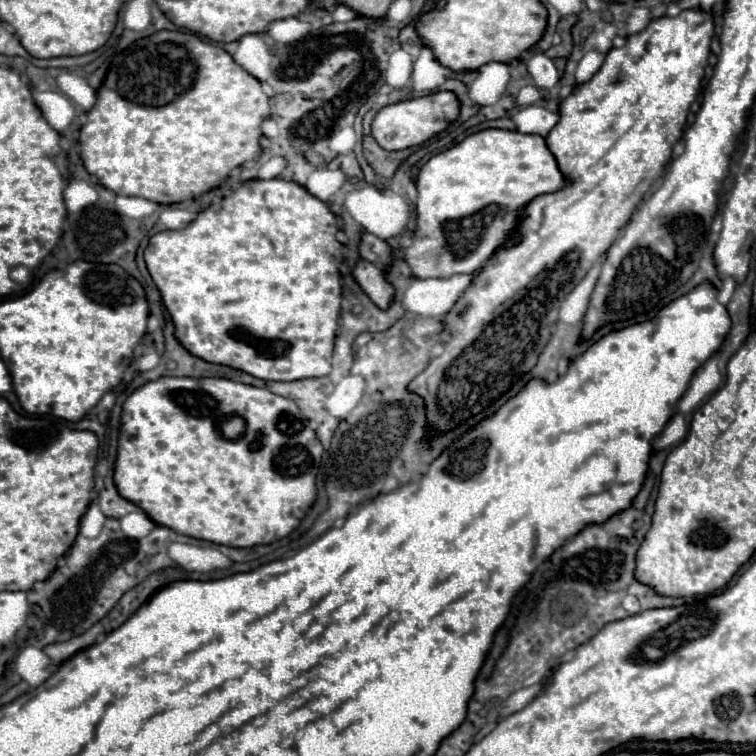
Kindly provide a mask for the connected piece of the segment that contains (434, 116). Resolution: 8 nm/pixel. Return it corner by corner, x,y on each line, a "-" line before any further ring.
434,92
422,98
390,104
382,108
372,122
372,136
384,150
406,150
412,146
420,146
446,130
450,122
460,116
460,100
454,92

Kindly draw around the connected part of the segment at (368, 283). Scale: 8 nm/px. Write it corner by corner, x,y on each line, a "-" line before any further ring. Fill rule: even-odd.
360,260
354,268
354,278
360,284
360,288
368,294
368,298
380,308
388,310
394,302
394,286
386,280
384,270
380,270
376,264
370,264
366,260

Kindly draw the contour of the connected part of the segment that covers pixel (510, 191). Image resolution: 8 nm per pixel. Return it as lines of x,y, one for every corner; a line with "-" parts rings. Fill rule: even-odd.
484,130
484,132
476,132
468,138
464,138
460,144
456,144
454,148
440,152
436,156
432,156
418,174
418,182
416,182
416,190
418,190
418,204
416,204
416,214
418,214
418,230
414,232
412,238
412,246
404,250
404,260
410,266
412,274
416,278
448,278
452,274
468,274
468,272
476,272
478,268
482,268
482,264
486,264
486,260
490,260
490,256
494,256
494,252
498,252
498,248
508,246
508,238
512,240
512,244
518,244
520,236
518,236
518,222
524,220
524,210
526,204
530,204
530,200
534,200
540,194
546,192
556,192
560,188
564,188
568,184
566,176
560,172
558,162
554,160
554,154
548,150
546,138
542,136
530,136
530,134
522,134
518,130

